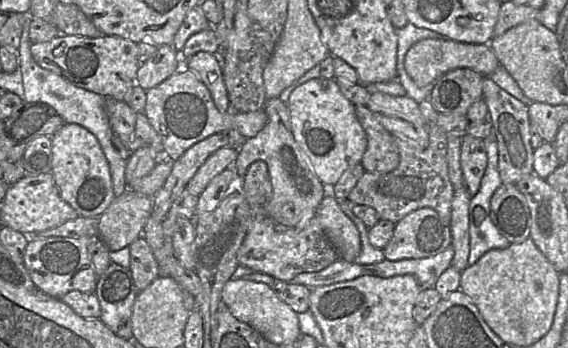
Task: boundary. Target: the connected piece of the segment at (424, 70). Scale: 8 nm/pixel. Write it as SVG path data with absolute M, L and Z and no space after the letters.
M428 38L414 43L407 51L404 68L413 82L420 88L435 84L446 73L459 68L469 68L483 76L490 76L500 63L490 44L469 44L449 38Z

